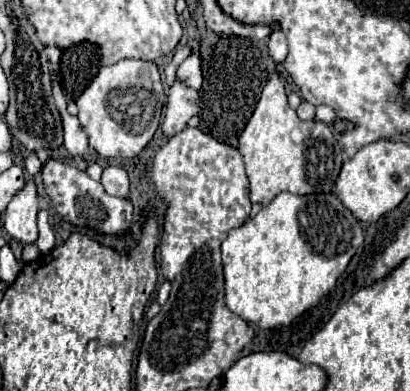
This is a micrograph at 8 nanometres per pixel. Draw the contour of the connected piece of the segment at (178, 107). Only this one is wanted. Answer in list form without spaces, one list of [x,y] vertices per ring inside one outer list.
[[[175,78],[173,86],[169,88],[167,96],[167,108],[165,108],[165,118],[163,118],[163,134],[165,136],[175,136],[181,132],[189,118],[193,118],[199,112],[199,92],[191,90],[189,86],[183,86]]]

